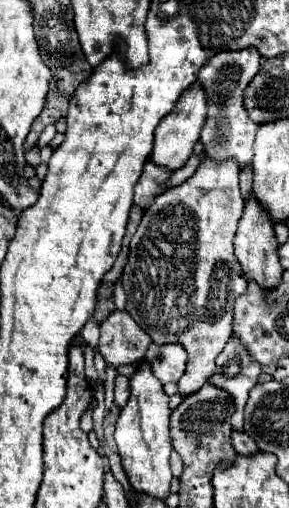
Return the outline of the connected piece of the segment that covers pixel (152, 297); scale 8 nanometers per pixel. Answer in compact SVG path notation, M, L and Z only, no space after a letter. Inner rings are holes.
M205 159L197 167L195 175L185 183L171 187L155 199L145 211L133 239L129 261L123 271L123 289L129 295L127 313L135 323L149 333L153 343L181 343L189 355L187 371L179 379L179 393L189 395L207 383L207 377L215 371L215 357L227 345L231 337L231 319L235 299L247 291L247 279L241 273L241 265L233 253L233 237L237 221L243 211L243 197L239 191L239 165L237 161L213 161Z

